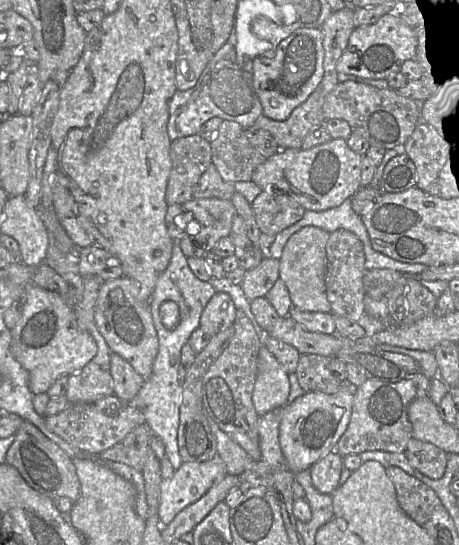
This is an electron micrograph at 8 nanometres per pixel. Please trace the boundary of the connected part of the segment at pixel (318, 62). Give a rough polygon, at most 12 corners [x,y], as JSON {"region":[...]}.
{"region":[[321,28],[252,61],[262,115],[286,120],[324,75]]}

